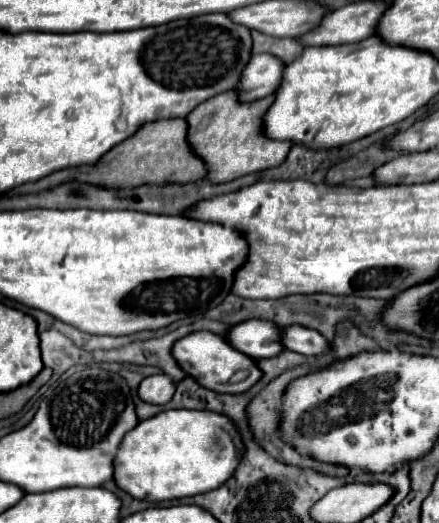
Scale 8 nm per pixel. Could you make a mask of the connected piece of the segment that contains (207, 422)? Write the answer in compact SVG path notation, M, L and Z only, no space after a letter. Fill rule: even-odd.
M165 410L153 418L141 420L139 426L135 426L127 438L123 438L123 444L115 456L115 482L119 488L129 492L131 496L139 500L171 500L171 498L187 498L197 496L203 492L211 492L219 488L219 484L225 484L237 470L241 458L245 454L241 434L235 426L235 422L225 416L211 410ZM219 440L225 448L217 454L217 460L211 460L209 454L209 442Z

